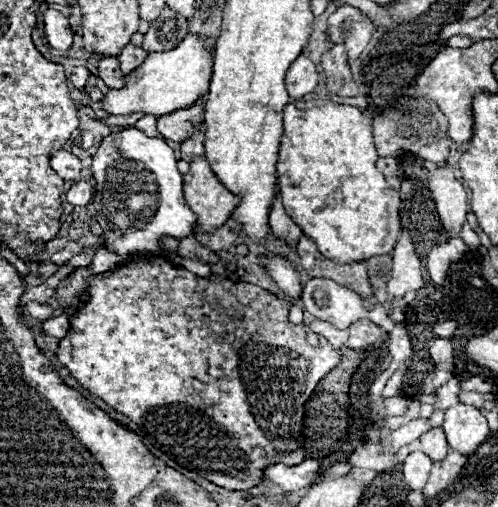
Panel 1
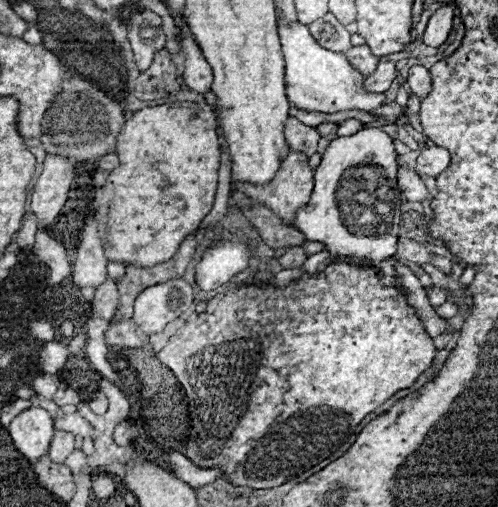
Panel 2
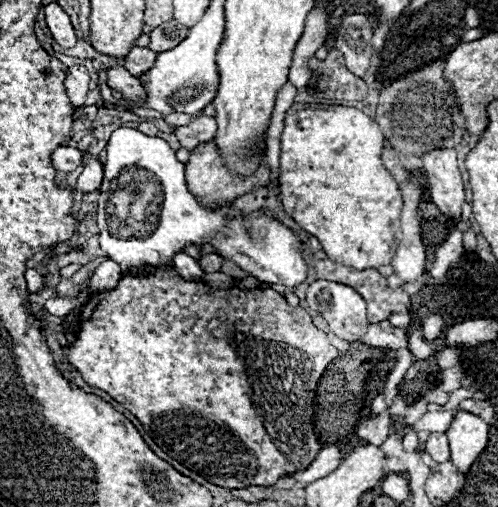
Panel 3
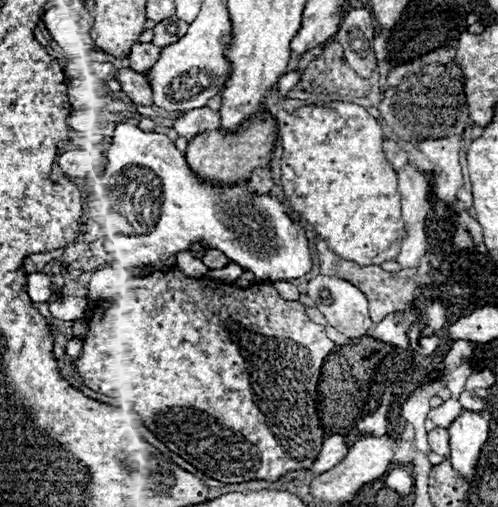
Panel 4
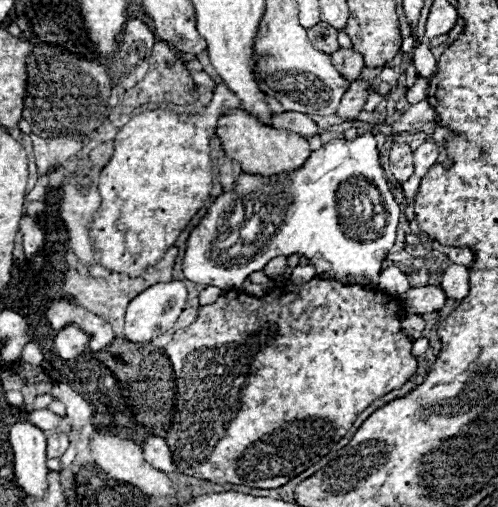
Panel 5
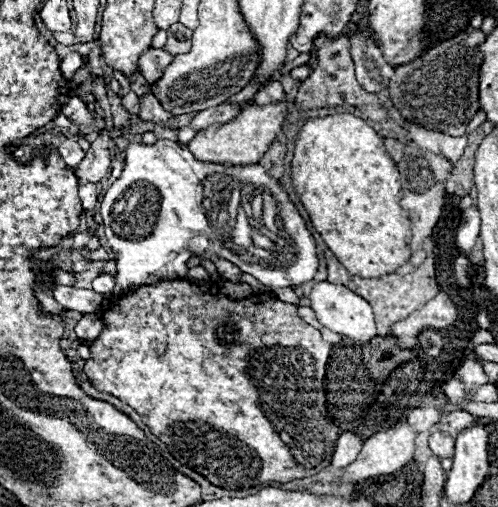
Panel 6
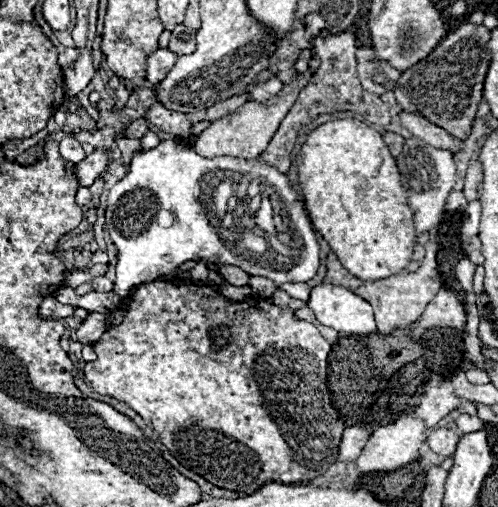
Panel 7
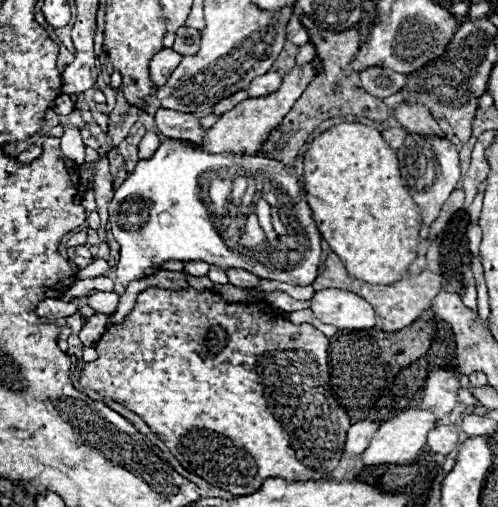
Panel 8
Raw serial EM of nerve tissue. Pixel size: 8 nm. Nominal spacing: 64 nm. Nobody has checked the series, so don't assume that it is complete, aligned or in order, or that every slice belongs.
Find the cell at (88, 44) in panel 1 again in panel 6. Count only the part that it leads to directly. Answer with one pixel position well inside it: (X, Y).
(128, 28)

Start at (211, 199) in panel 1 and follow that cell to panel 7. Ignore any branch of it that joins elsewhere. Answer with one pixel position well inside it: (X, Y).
(244, 135)

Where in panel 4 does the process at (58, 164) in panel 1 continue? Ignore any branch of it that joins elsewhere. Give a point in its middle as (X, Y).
(74, 164)

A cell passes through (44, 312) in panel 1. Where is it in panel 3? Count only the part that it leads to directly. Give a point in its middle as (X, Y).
(59, 307)

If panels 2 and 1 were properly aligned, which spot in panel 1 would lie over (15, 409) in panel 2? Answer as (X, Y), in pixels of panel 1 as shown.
(482, 409)

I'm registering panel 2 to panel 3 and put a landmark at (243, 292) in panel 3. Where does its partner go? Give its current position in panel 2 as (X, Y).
(254, 292)

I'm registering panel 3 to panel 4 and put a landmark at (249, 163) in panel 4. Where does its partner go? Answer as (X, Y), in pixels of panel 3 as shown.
(250, 168)

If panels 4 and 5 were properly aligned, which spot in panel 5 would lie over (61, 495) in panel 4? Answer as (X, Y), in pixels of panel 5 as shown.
(437, 490)

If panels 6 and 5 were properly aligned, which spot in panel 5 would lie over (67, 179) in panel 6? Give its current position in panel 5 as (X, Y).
(430, 179)

